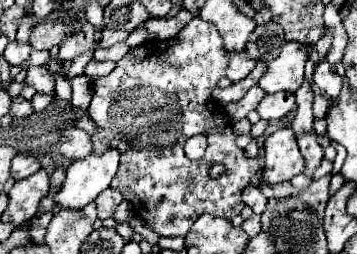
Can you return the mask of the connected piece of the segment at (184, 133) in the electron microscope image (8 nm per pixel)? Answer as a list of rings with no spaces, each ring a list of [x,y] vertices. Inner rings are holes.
[[[196,16],[188,26],[182,28],[178,38],[132,48],[118,62],[112,74],[94,80],[92,104],[88,108],[88,116],[96,126],[92,136],[92,154],[104,154],[110,148],[120,152],[120,166],[114,180],[110,182],[110,188],[122,192],[124,200],[132,204],[134,212],[162,236],[184,238],[194,220],[202,214],[212,214],[226,220],[238,216],[244,208],[240,194],[252,182],[252,176],[260,170],[258,158],[246,158],[244,150],[236,146],[232,124],[226,122],[222,110],[218,112],[218,106],[212,102],[212,88],[220,78],[224,78],[224,72],[224,42],[212,22],[204,22]],[[194,134],[204,134],[208,138],[206,154],[200,160],[190,160],[184,154],[184,142]],[[214,162],[222,162],[226,166],[226,174],[222,174],[218,180],[208,176],[208,170]]]

